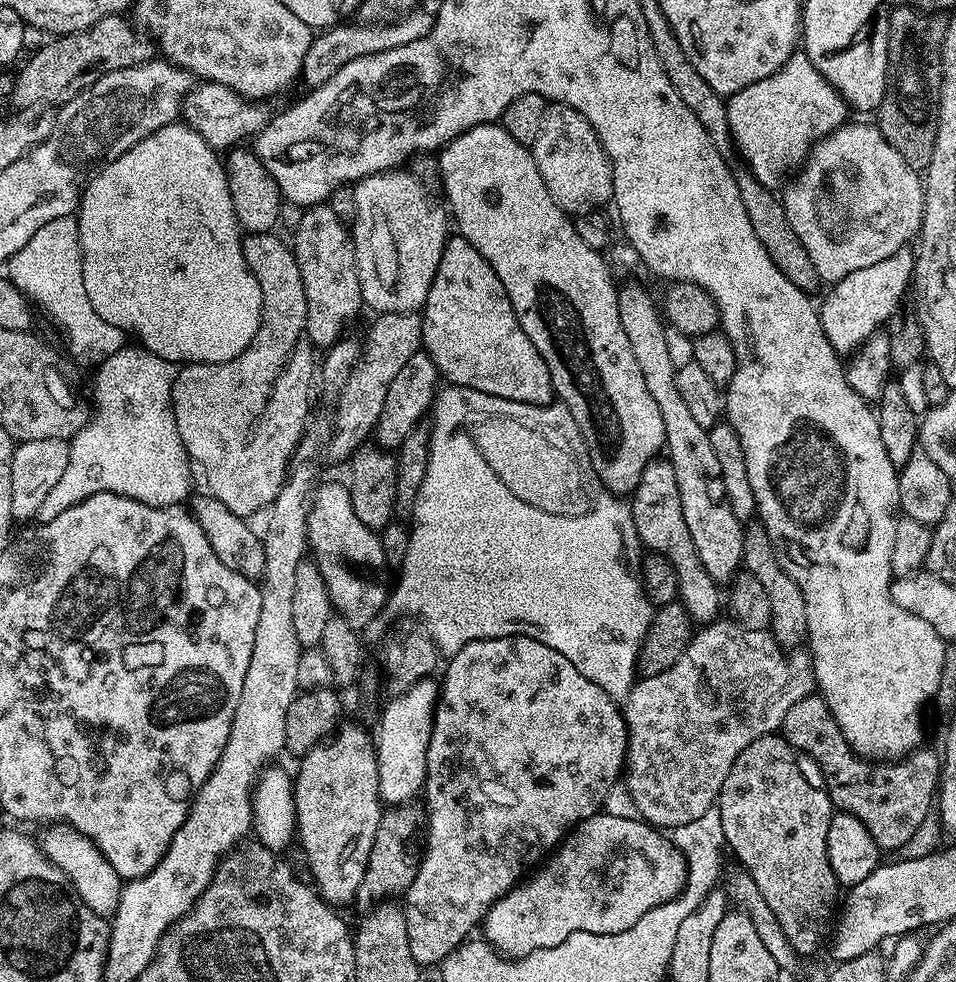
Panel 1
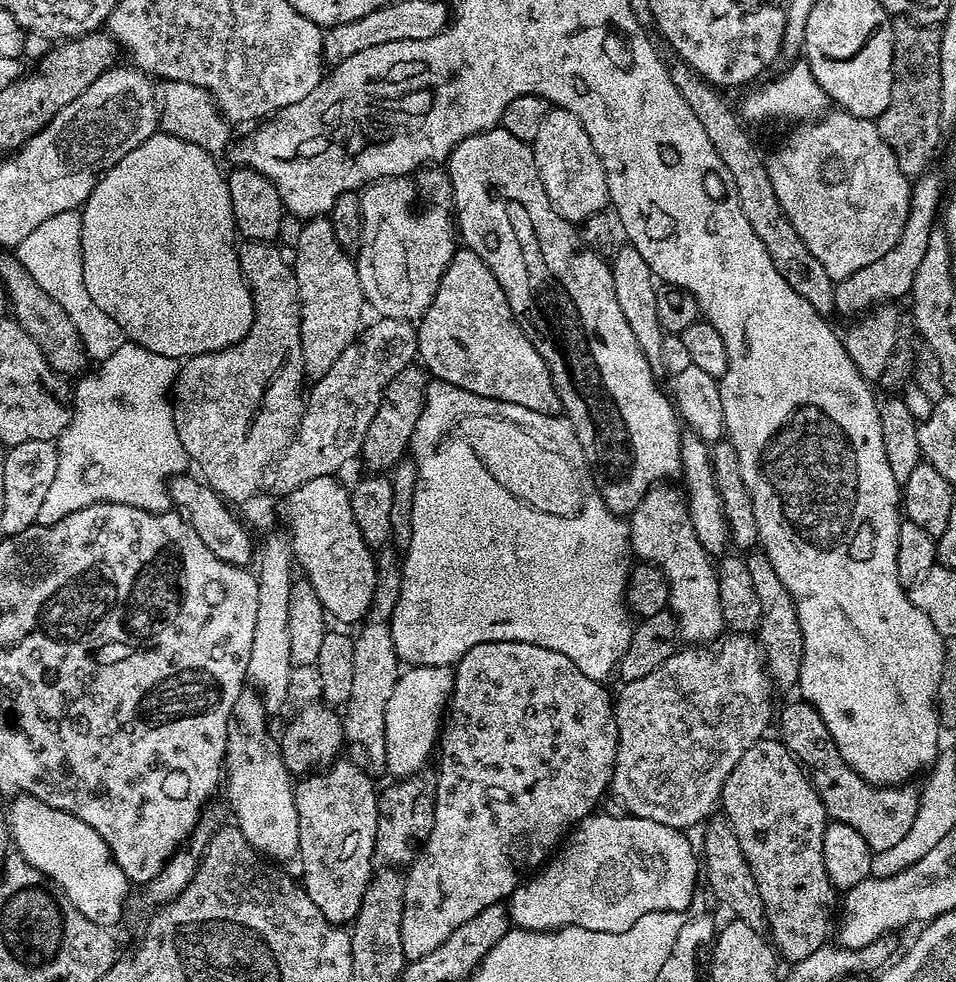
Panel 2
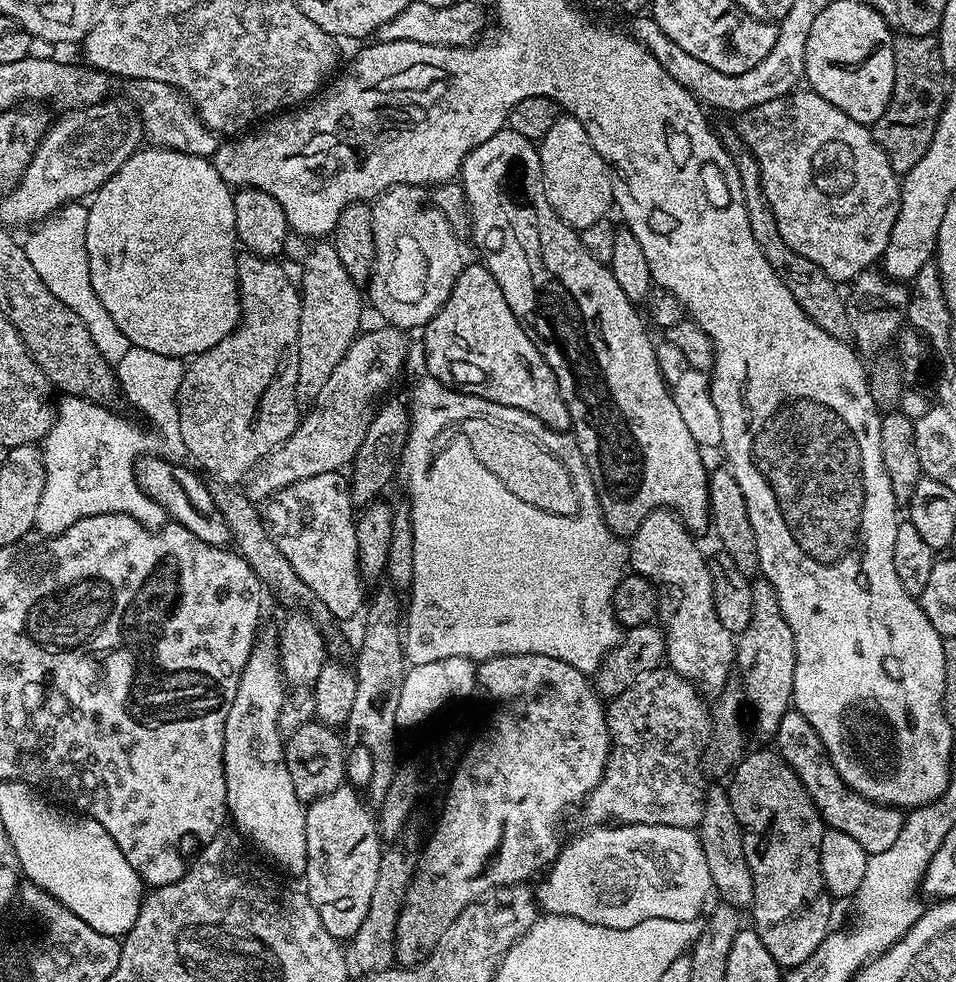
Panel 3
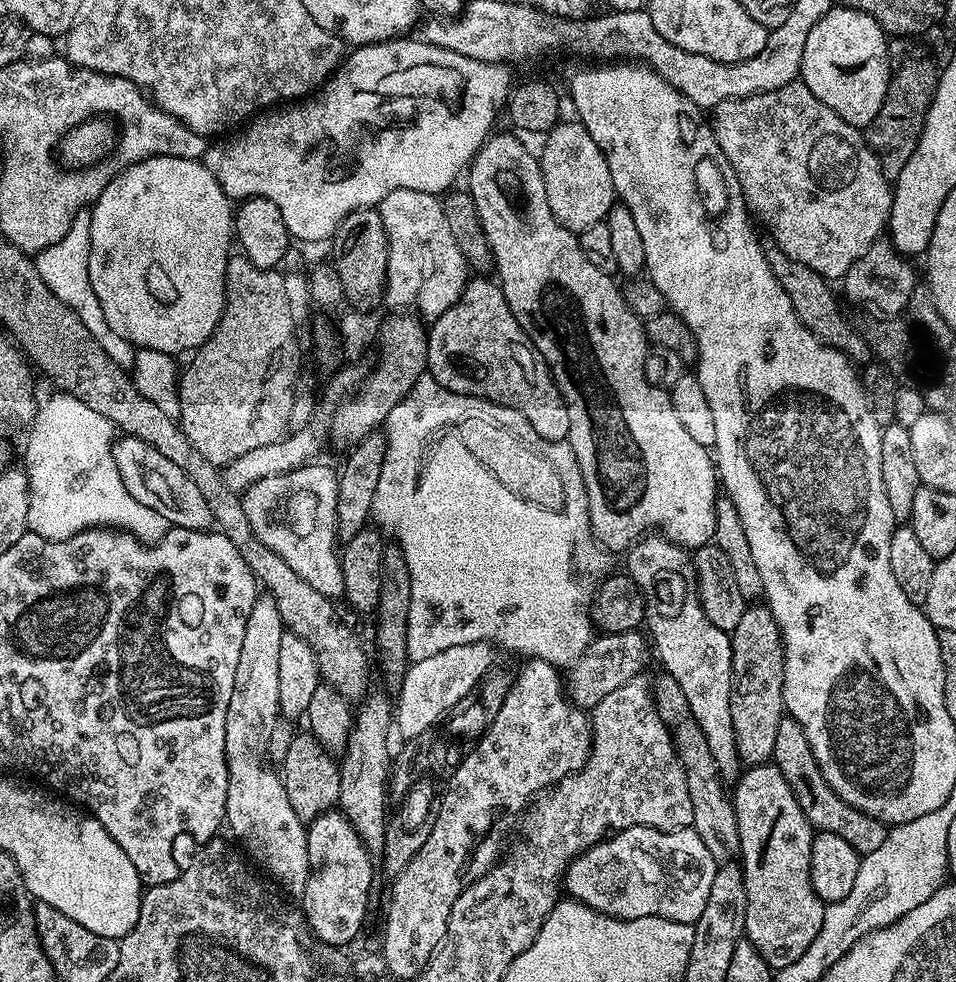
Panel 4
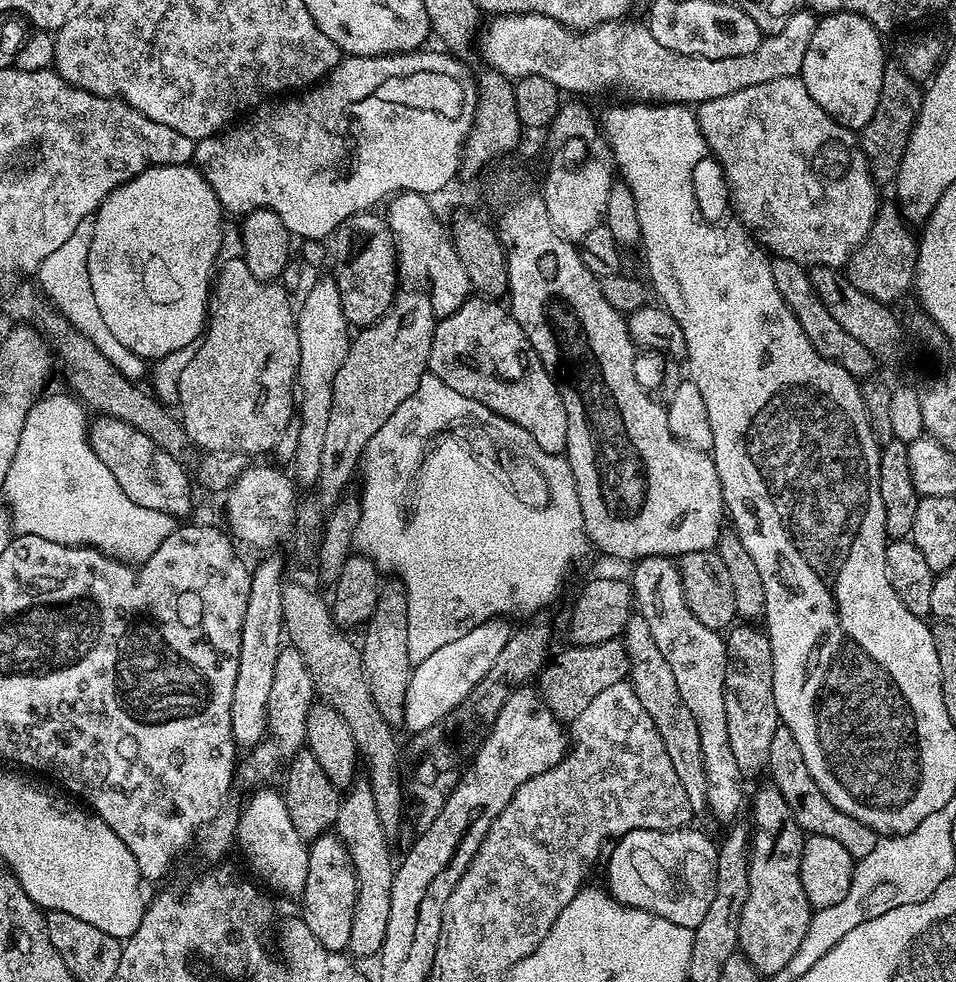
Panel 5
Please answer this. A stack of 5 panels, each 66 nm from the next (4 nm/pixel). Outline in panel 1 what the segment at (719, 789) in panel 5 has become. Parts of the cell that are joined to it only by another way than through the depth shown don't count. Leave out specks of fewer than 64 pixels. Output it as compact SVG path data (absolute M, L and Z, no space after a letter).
M657 458L648 463L646 470L642 472L640 485L635 492L631 493L630 507L641 545L648 552L661 552L670 562L670 566L674 566L680 587L678 600L688 611L689 618L700 626L711 624L721 615L722 588L721 585L714 582L714 578L710 578L710 574L706 574L706 566L702 566L702 558L698 558L698 550L694 550L694 538L690 538L690 529L686 526L686 518L682 518L682 497L678 495L678 482L674 478L674 466L667 458Z

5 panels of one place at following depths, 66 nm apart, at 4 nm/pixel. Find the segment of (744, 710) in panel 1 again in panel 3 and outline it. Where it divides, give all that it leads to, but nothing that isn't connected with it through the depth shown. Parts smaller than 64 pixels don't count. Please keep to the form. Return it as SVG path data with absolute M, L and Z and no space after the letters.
M667 666L638 678L630 690L622 690L622 694L611 697L606 704L608 732L612 735L612 750L608 753L608 761L604 767L598 786L582 805L584 816L592 826L600 826L605 822L622 824L657 824L658 826L678 826L695 829L702 818L704 809L704 751L708 747L724 748L728 740L734 747L744 744L744 736L740 732L732 732L728 736L728 728L720 724L720 719L727 712L736 708L736 700L732 696L721 695L720 705L713 710L712 716L699 696L697 685Z

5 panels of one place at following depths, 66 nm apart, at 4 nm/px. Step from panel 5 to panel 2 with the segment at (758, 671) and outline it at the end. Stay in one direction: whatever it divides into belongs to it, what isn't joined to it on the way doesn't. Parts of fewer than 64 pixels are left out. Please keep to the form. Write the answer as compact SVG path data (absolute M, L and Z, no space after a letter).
M762 550L749 551L746 563L750 570L750 578L754 582L754 590L758 590L758 602L762 602L758 643L764 654L768 675L772 677L773 685L777 689L795 689L800 683L804 643L802 626L798 626L798 610L794 606L794 598L790 598L790 590L782 586L782 578L778 578L774 566L770 566L770 558Z

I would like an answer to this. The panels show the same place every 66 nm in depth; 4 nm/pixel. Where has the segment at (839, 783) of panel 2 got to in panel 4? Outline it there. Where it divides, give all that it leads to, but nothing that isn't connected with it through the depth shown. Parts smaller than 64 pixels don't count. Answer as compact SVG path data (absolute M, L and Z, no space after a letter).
M785 718L778 726L771 763L778 765L782 770L782 778L790 782L790 790L794 790L798 806L802 806L802 814L806 814L816 832L838 834L838 838L850 842L850 846L854 846L861 857L870 854L870 850L878 850L878 846L886 842L888 828L882 821L870 818L870 814L862 814L862 810L850 806L850 802L842 802L842 798L838 798L838 794L830 790L830 782L826 782L826 778L822 778L818 770L818 762L814 758L814 750L810 750L810 742L806 742L806 730L802 730L796 720Z

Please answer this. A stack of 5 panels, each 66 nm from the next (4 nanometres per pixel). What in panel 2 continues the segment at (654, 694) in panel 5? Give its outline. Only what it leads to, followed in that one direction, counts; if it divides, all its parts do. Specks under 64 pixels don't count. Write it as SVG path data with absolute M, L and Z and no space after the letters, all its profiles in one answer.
M723 814L713 815L707 821L702 847L702 868L706 876L708 872L708 888L716 895L717 902L722 907L729 908L735 919L744 920L746 926L751 926L762 934L767 933L768 919L762 906L762 894L758 894L758 882L754 882L746 854L742 854L738 834L734 834L728 817Z

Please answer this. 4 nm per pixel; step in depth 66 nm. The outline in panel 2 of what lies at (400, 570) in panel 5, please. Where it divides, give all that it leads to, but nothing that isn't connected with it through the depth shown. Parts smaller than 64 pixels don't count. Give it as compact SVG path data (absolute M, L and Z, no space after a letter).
M437 381L435 386L427 387L425 390L425 396L427 398L427 404L422 410L420 425L413 432L412 442L410 447L410 452L417 461L419 461L418 467L420 469L420 481L416 484L416 521L414 521L414 534L412 535L412 547L410 549L410 555L412 555L412 584L408 582L401 583L400 586L400 601L396 604L396 612L392 616L392 637L394 638L394 648L396 650L397 656L400 657L401 661L408 666L419 666L425 664L426 666L442 666L447 668L449 666L455 665L456 661L461 660L465 654L468 653L471 648L478 646L482 642L530 642L534 646L546 646L546 650L558 650L558 654L566 654L566 658L570 658L570 662L574 662L574 666L578 666L578 670L582 670L582 674L586 674L586 678L591 680L603 681L604 668L612 668L612 670L619 669L620 660L628 652L628 647L630 646L630 638L632 637L632 629L634 627L634 616L630 611L626 603L626 593L628 590L628 577L634 567L634 557L632 554L632 543L630 542L630 530L628 529L627 519L623 516L616 516L612 511L604 504L604 501L599 498L590 499L583 505L583 508L577 512L574 516L564 516L556 517L554 514L542 513L539 510L532 508L528 504L524 504L518 498L510 495L506 489L498 484L491 477L491 474L487 472L486 466L479 461L479 458L474 455L473 452L469 450L462 450L462 452L436 452L436 447L440 444L440 439L447 434L448 431L453 431L454 423L456 420L456 415L454 416L454 406L453 404L464 403L466 408L464 408L465 415L492 415L494 418L505 419L506 422L516 423L519 427L528 428L560 428L560 424L556 424L556 416L551 416L550 414L538 414L538 410L526 410L526 406L514 406L514 402L502 402L501 400L495 400L494 398L482 398L478 394L473 392L467 392L462 390L458 386L454 386L450 382L440 382Z

